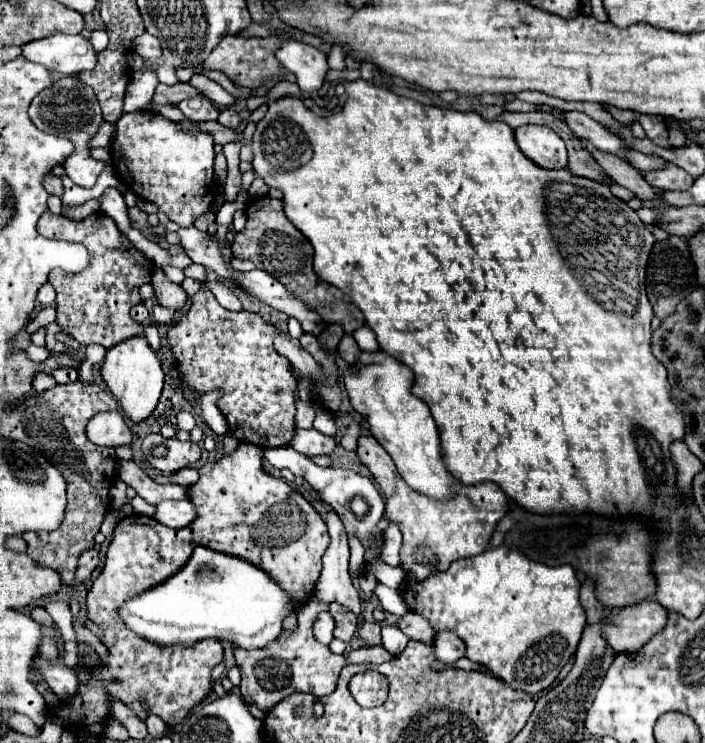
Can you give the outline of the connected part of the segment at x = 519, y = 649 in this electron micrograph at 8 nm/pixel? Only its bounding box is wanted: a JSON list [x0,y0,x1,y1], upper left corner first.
[398,545,586,695]

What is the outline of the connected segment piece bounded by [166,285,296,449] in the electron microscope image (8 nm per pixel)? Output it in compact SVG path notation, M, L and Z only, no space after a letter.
M202 285L198 293L190 297L190 309L168 329L168 347L178 363L178 371L182 375L182 383L194 393L210 393L222 391L224 395L216 401L220 413L228 421L228 431L240 443L254 443L262 449L266 447L284 447L290 445L296 425L294 425L294 395L296 395L296 379L290 371L290 363L286 357L278 355L274 349L274 325L266 323L260 315L248 311L228 311L218 305L214 293Z

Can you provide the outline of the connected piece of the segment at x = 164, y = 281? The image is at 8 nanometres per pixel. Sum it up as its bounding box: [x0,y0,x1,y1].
[152,269,186,309]

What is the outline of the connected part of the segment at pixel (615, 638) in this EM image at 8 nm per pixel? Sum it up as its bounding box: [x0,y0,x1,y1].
[602,599,668,653]

